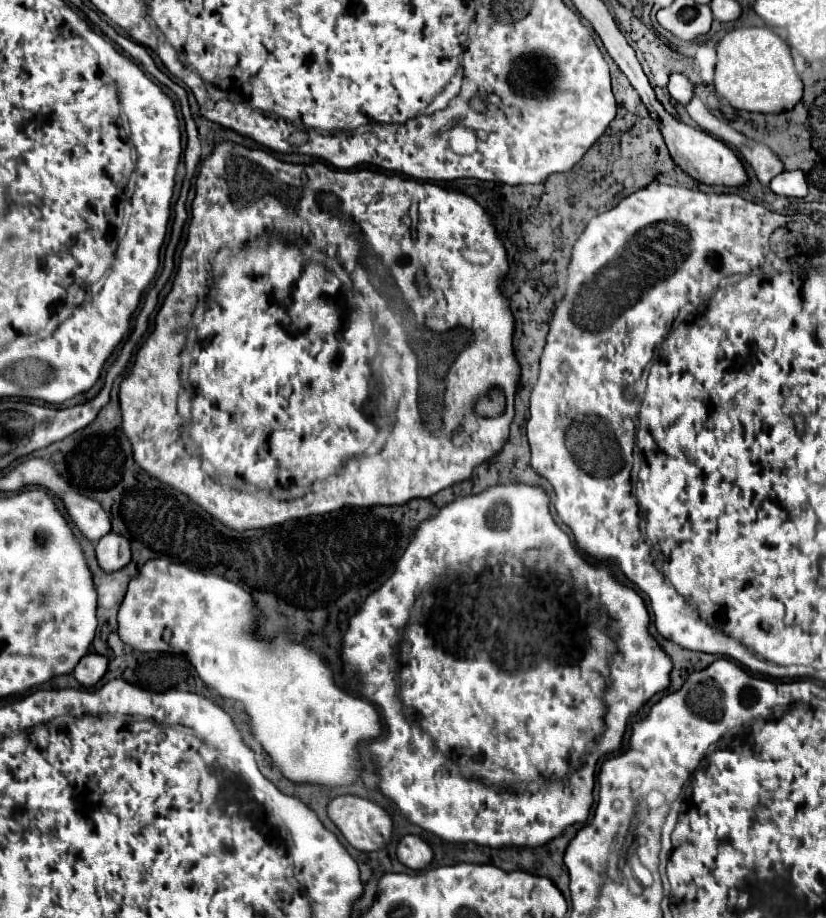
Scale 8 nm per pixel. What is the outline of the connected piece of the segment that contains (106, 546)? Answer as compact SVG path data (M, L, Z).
M107 533L103 539L99 539L95 553L97 553L97 563L105 573L115 573L131 561L129 541L115 533Z

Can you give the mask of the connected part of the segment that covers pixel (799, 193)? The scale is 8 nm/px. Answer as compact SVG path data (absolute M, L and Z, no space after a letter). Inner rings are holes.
M783 171L771 183L771 191L783 197L805 197L807 195L807 179L803 171Z

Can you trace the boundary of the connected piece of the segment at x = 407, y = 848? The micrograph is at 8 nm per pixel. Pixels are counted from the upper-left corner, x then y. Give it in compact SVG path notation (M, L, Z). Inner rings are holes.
M405 835L397 845L397 859L409 869L423 869L431 863L431 847L417 835Z

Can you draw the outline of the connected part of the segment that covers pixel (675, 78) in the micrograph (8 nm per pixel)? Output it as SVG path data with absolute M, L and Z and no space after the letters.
M673 73L673 75L669 77L669 93L671 93L671 97L673 97L675 101L687 105L687 103L693 99L693 95L695 95L695 85L693 85L685 75Z

